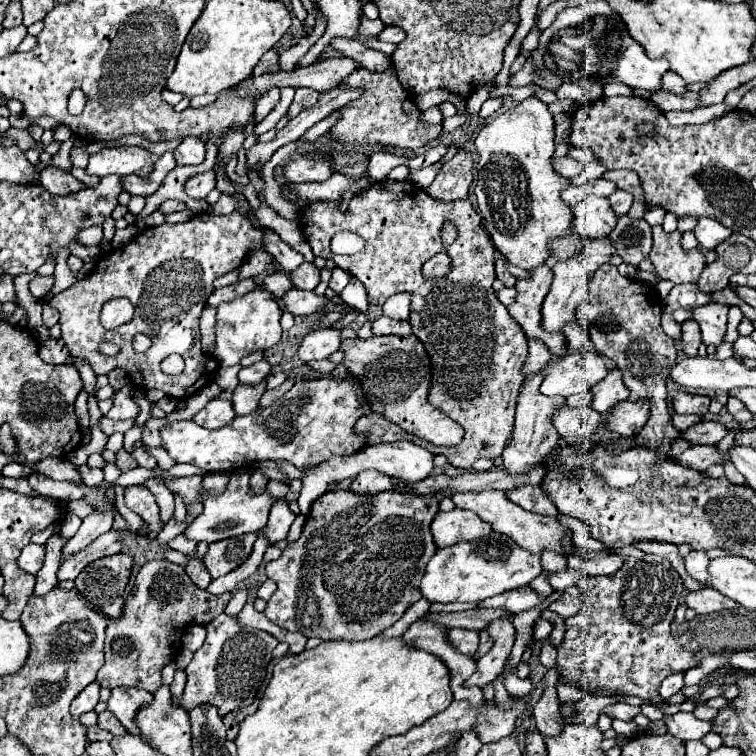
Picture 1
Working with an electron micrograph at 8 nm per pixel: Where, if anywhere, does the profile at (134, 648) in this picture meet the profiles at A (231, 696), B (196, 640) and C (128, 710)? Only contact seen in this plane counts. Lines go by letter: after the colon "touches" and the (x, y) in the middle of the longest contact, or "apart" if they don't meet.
A: touches (214, 618)
B: touches (186, 630)
C: touches (134, 687)

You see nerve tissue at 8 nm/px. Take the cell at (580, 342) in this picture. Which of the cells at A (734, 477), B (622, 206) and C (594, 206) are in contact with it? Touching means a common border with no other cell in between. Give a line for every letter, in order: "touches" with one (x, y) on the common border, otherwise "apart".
A: apart
B: apart
C: apart

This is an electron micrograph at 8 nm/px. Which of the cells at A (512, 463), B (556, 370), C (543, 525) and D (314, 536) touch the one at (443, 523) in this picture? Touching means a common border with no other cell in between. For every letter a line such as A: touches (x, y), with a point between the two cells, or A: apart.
A: apart
B: apart
C: touches (477, 514)
D: touches (431, 531)

